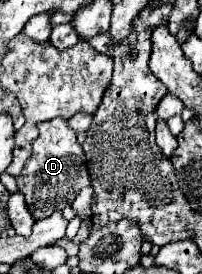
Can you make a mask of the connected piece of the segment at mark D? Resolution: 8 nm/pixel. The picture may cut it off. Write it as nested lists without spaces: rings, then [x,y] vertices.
[[[53,118],[39,124],[39,136],[33,142],[33,154],[25,164],[21,178],[17,178],[17,186],[19,192],[23,192],[31,214],[53,214],[63,210],[75,200],[81,188],[89,186],[85,154],[75,132],[67,126],[67,120]]]

